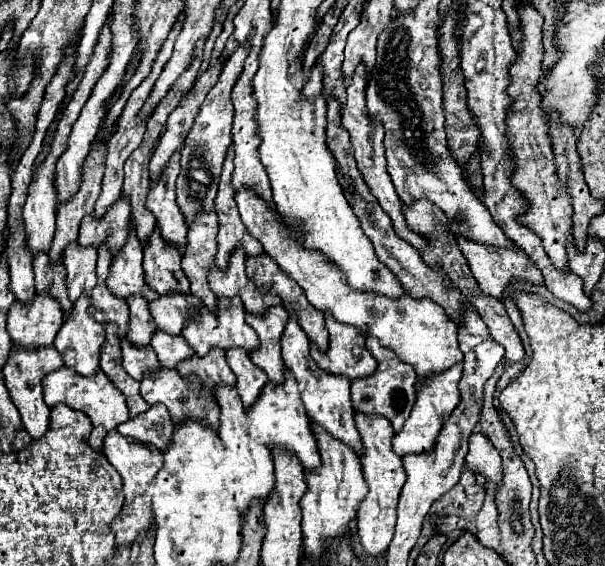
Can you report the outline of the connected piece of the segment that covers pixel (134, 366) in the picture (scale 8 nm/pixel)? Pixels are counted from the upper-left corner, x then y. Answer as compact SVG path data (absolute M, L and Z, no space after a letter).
M121 338L121 364L127 370L127 374L135 380L143 378L143 372L161 368L155 352L151 346L141 348L131 344L127 338Z

